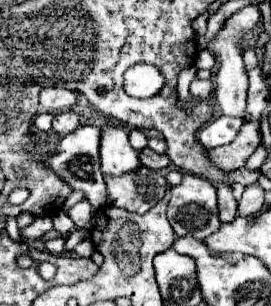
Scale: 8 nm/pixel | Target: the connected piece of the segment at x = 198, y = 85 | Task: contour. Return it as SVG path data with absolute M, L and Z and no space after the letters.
M195 78L191 82L191 92L193 92L195 98L207 100L213 94L213 82L211 80L199 80L199 78Z

